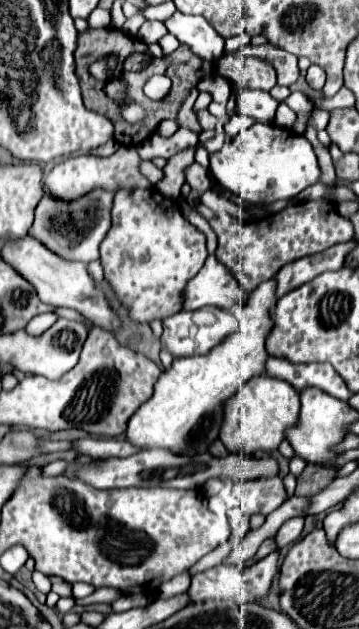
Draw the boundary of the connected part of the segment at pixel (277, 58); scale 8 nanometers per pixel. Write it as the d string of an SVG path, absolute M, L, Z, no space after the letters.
M269 42L261 44L261 46L245 46L239 50L239 54L241 56L255 56L255 58L269 62L277 72L277 84L281 84L281 86L293 86L299 78L297 58L277 46L271 46Z

